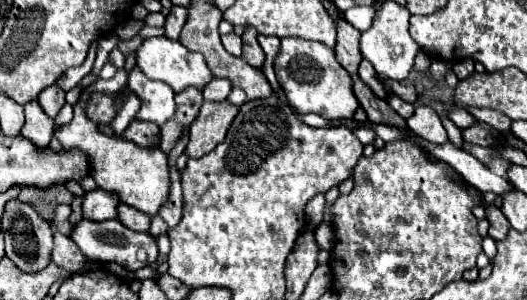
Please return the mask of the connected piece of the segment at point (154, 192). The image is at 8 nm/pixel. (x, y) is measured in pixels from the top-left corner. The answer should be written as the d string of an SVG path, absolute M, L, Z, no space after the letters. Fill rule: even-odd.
M124 68L118 69L116 75L108 80L98 78L90 87L88 87L74 110L74 120L68 126L62 126L56 130L56 138L60 140L60 144L64 148L78 148L82 150L90 164L92 164L92 178L98 182L98 186L106 192L116 192L120 202L148 214L148 216L156 216L160 212L160 208L168 202L168 194L170 194L170 178L168 176L168 160L166 154L162 154L162 150L150 150L150 148L142 148L136 146L130 140L122 140L122 138L112 138L106 136L98 130L98 126L94 122L90 122L90 118L86 118L84 114L84 104L86 98L92 92L104 92L107 94L120 91L128 81L128 77Z

